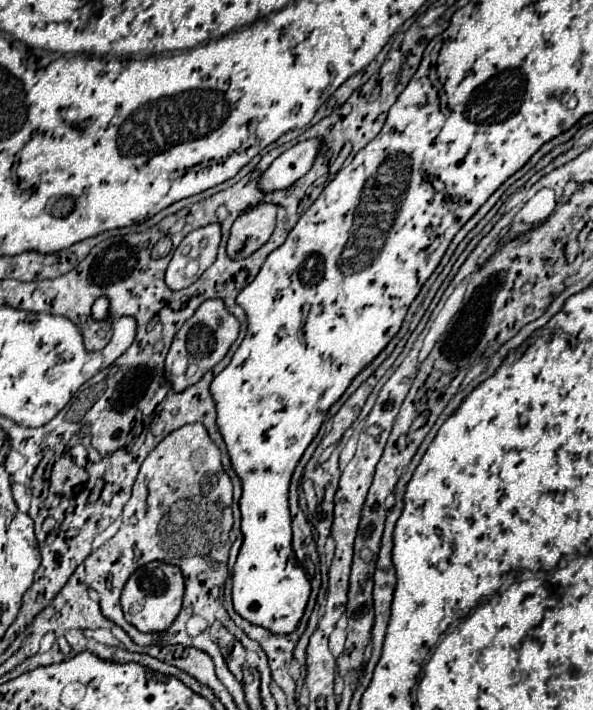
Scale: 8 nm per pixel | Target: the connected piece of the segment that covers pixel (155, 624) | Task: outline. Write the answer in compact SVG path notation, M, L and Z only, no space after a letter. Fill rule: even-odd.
M152 561L136 569L122 589L122 609L128 623L132 623L142 633L160 633L172 625L176 619L184 595L184 577L176 565L162 561Z

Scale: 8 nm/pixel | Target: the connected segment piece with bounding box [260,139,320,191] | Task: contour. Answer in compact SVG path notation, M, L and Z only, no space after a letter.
M308 139L302 143L296 143L292 149L282 153L262 175L260 189L262 191L276 191L286 189L292 183L296 183L302 175L306 175L316 159L316 153L320 149L318 139Z

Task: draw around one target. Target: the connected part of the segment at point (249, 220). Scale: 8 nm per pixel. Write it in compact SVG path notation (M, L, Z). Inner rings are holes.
M258 203L242 211L232 223L228 237L228 257L244 259L252 255L260 245L268 241L276 225L276 205L274 203Z

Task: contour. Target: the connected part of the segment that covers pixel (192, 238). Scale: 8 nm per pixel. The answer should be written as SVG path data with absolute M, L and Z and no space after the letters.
M212 223L188 233L176 247L166 269L166 285L184 289L192 285L216 259L220 245L220 225Z

